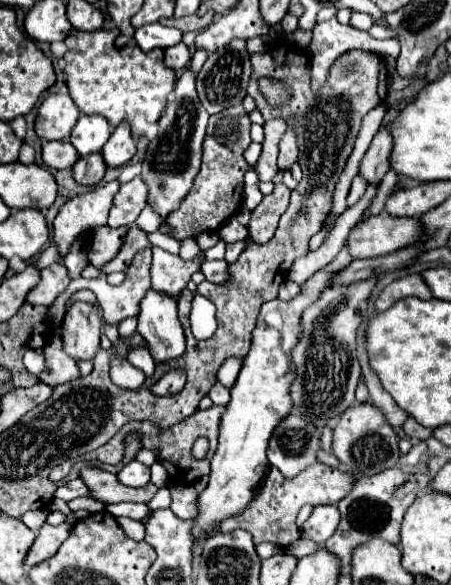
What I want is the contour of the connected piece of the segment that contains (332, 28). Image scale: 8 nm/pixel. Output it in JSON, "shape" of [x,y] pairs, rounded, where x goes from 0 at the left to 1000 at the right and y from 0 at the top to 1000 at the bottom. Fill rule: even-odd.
{"shape":[[[732,32],[725,36],[710,36],[694,46],[696,67],[692,67],[683,79],[683,94],[687,94],[687,111],[692,111],[692,156],[705,159],[718,142],[727,138],[727,128],[732,128],[732,115],[736,108],[749,101],[749,94],[758,94],[763,87],[772,87],[776,80],[798,80],[798,84],[812,84],[812,87],[829,87],[829,91],[856,91],[856,94],[869,94],[869,97],[882,97],[887,91],[887,74],[878,67],[856,67],[856,70],[838,70],[838,67],[825,67],[816,56],[807,53],[789,53],[785,46],[776,43],[754,43],[745,32]]]}

